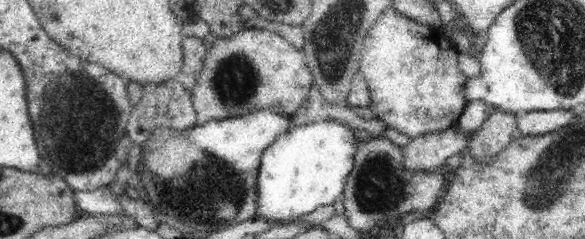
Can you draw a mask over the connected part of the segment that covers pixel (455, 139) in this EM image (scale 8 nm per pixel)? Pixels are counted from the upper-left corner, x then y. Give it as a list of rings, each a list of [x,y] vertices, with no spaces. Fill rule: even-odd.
[[[461,126],[456,128],[449,128],[445,131],[439,131],[439,133],[429,133],[429,135],[421,135],[417,139],[409,140],[404,145],[405,150],[405,166],[411,170],[430,170],[433,167],[439,165],[443,167],[449,157],[453,155],[459,155],[461,152],[466,151],[467,141],[470,138],[470,134]]]

